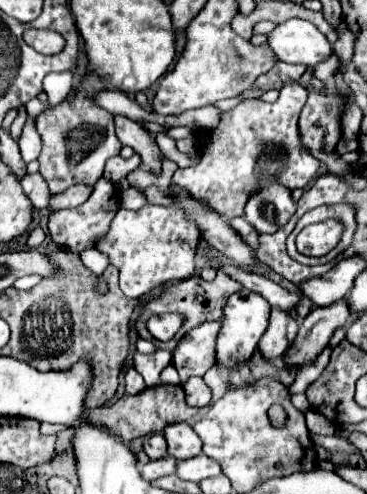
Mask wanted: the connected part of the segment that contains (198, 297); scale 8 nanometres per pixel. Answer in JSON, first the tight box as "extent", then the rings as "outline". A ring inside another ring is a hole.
{"extent":[135,269,241,351],"outline":[[[221,269],[217,271],[217,277],[215,277],[213,281],[203,281],[199,275],[193,275],[193,277],[185,279],[185,281],[177,281],[177,283],[173,283],[173,285],[165,285],[159,293],[155,293],[157,297],[153,295],[153,297],[143,305],[143,311],[139,313],[139,317],[137,317],[137,321],[135,321],[135,329],[137,329],[139,337],[143,337],[143,339],[149,341],[149,331],[147,331],[145,323],[147,323],[147,319],[149,319],[151,315],[155,315],[155,313],[177,313],[177,315],[183,315],[183,325],[181,325],[181,329],[175,333],[175,337],[173,337],[171,341],[167,341],[167,343],[153,341],[155,347],[173,351],[173,347],[177,345],[177,339],[183,337],[183,333],[187,333],[189,329],[195,329],[197,325],[201,325],[201,323],[205,323],[205,321],[217,321],[217,319],[221,319],[223,307],[225,307],[225,301],[227,301],[227,295],[235,293],[237,289],[241,289],[241,285],[237,285],[237,281],[233,281],[233,277],[229,277],[229,275],[227,275],[225,271],[221,271]]]}

